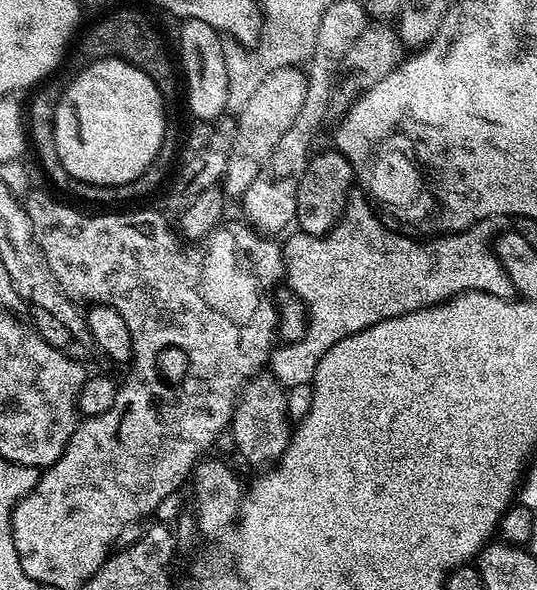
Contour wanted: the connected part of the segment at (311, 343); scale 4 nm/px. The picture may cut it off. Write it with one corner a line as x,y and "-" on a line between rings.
350,191
341,221
326,236
312,236
293,230
285,236
290,235
281,244
281,253
285,259
284,279
287,284
289,280
289,288
297,295
294,297
304,305
307,317
305,332
297,341
282,343
273,349
271,375
286,389
292,390
300,384
308,385
323,354
327,354
327,350
331,350
335,342
361,332
375,322
383,322
387,318
395,318
404,312
414,312
420,308
432,308
434,304
443,304
464,292
486,292
506,298
514,295
514,277
502,268
496,251
491,247
495,236
492,223
478,222
464,232
412,240
409,236
400,236
399,233
384,228
372,207
374,205
367,199
365,192

